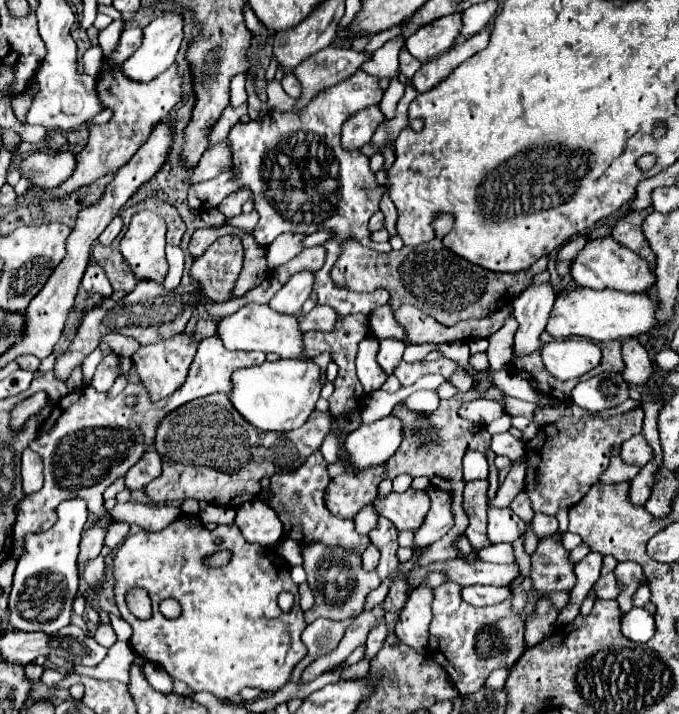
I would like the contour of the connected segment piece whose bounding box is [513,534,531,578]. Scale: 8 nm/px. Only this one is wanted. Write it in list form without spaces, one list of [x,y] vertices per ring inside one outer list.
[[[525,534],[521,536],[521,540],[513,544],[513,550],[515,550],[515,562],[519,565],[521,575],[530,578],[531,559],[525,552]]]

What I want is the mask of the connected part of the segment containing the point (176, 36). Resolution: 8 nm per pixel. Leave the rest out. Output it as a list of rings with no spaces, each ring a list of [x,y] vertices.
[[[175,12],[155,18],[143,28],[143,46],[139,46],[139,50],[123,62],[121,72],[135,82],[151,82],[165,72],[175,62],[181,46],[181,26],[183,18]]]

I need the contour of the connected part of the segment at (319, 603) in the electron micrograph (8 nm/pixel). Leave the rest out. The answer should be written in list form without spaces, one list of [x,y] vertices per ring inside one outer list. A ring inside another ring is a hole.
[[[309,542],[301,548],[303,568],[307,572],[307,582],[313,590],[315,604],[305,612],[305,622],[311,624],[317,618],[329,620],[347,620],[351,616],[359,616],[365,606],[365,598],[371,590],[381,584],[381,578],[375,570],[363,570],[361,554],[351,552],[341,546],[327,546],[321,542]]]

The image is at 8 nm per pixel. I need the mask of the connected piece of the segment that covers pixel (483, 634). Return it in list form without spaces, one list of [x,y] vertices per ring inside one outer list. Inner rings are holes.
[[[445,582],[439,588],[435,588],[433,598],[433,620],[429,628],[429,644],[427,650],[431,652],[433,660],[445,668],[445,672],[451,676],[455,688],[459,694],[467,696],[471,692],[477,692],[487,676],[497,668],[509,668],[513,666],[519,656],[525,652],[525,620],[535,612],[535,604],[539,598],[547,598],[553,608],[563,610],[569,602],[569,592],[537,592],[535,588],[529,592],[529,602],[521,612],[513,612],[511,600],[505,600],[501,604],[475,608],[471,604],[465,604],[459,596],[459,584]]]

